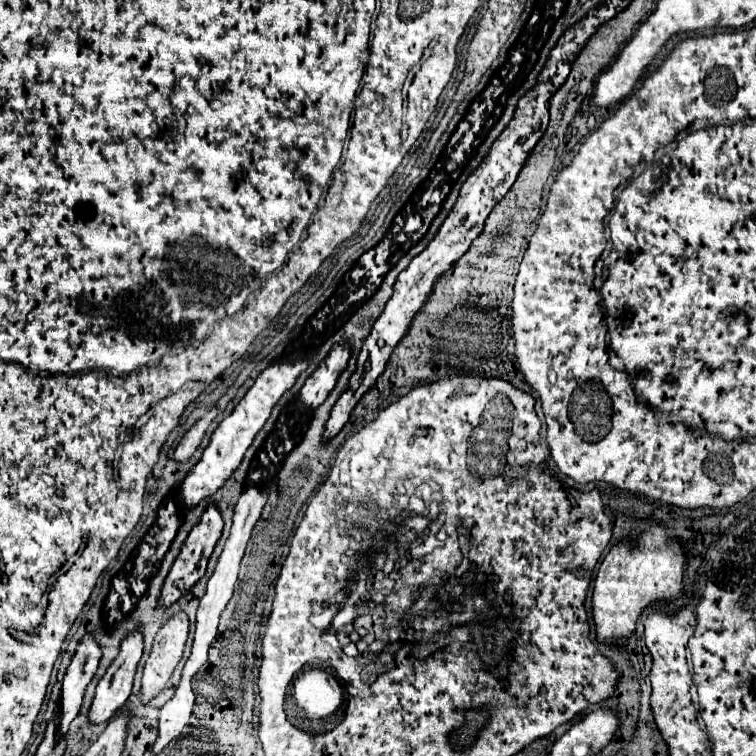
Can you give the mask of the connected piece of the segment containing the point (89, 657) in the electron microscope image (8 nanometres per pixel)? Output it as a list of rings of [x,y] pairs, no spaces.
[[[84,636],[80,640],[80,646],[66,670],[64,684],[62,684],[62,696],[60,696],[60,712],[58,712],[58,728],[56,728],[56,738],[62,740],[68,732],[70,722],[78,716],[84,690],[94,678],[94,672],[98,668],[100,660],[100,648],[94,642],[92,636]]]

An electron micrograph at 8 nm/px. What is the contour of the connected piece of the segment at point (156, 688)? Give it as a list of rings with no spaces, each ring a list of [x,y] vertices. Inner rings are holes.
[[[182,612],[174,614],[156,634],[142,676],[140,702],[144,706],[164,690],[166,682],[170,680],[174,668],[182,658],[186,638],[188,638],[188,616]]]

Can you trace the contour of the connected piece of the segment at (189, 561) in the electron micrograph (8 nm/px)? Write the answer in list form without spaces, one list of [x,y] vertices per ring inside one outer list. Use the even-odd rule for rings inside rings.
[[[208,506],[206,512],[202,514],[200,524],[198,524],[196,528],[192,528],[188,540],[184,542],[182,552],[178,554],[178,558],[176,558],[176,562],[174,562],[170,574],[168,574],[166,580],[164,580],[162,594],[160,594],[160,598],[158,598],[158,604],[160,604],[162,608],[170,608],[176,600],[180,600],[182,596],[190,594],[192,588],[194,588],[194,584],[204,576],[206,564],[208,564],[208,560],[210,560],[210,556],[212,556],[212,550],[214,550],[214,546],[216,546],[216,542],[218,542],[218,538],[220,538],[220,534],[222,534],[222,526],[224,526],[224,524],[222,524],[222,516],[220,516],[220,512],[216,510],[216,506]]]

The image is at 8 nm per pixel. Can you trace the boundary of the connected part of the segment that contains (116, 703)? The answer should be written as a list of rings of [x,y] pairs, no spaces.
[[[134,632],[122,642],[120,654],[114,658],[112,666],[106,670],[100,684],[96,686],[96,696],[88,714],[90,724],[108,722],[110,718],[114,718],[116,710],[126,704],[132,692],[132,680],[140,656],[142,636],[140,632]]]

